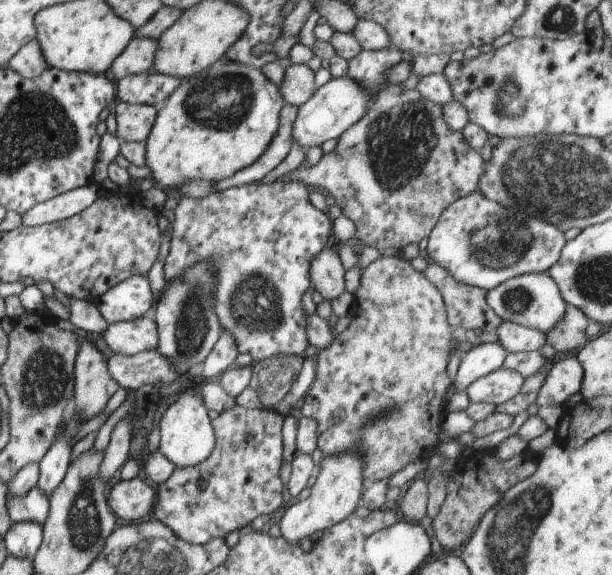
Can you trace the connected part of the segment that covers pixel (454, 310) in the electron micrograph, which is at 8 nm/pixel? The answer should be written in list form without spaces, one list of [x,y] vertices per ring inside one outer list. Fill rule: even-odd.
[[[435,263],[427,266],[424,275],[439,289],[451,326],[495,332],[503,324],[502,318],[487,304],[485,289],[458,283],[445,268]]]

